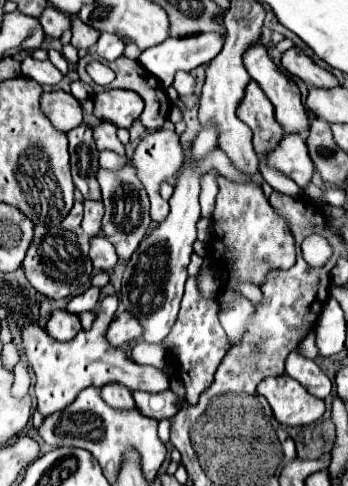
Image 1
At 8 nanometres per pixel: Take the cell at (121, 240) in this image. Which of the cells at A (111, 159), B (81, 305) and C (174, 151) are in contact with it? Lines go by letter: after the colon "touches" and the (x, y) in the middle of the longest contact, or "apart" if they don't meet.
A: touches (113, 169)
B: apart
C: touches (143, 187)

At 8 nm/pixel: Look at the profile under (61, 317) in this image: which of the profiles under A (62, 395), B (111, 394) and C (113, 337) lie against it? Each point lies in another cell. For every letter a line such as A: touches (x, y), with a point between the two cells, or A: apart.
A: touches (60, 340)
B: apart
C: apart

